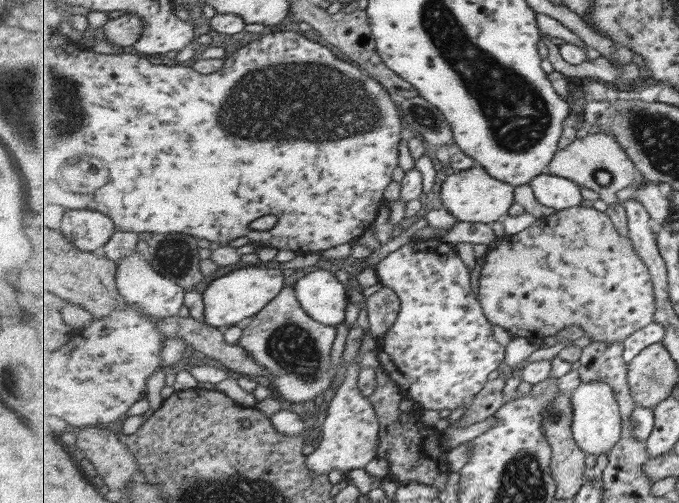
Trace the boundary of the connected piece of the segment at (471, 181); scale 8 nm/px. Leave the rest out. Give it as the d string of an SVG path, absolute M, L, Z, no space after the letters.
M474 166L465 171L455 171L442 183L440 196L442 204L451 211L459 222L482 222L491 224L501 216L508 214L516 202L516 187L508 182L491 176L481 166Z

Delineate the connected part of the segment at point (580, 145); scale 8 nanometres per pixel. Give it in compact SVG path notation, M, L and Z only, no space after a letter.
M606 130L586 135L582 139L575 139L567 148L559 149L547 172L555 176L568 177L569 180L580 184L581 188L596 190L599 193L599 199L607 206L619 200L617 198L619 190L637 186L640 176L628 152Z

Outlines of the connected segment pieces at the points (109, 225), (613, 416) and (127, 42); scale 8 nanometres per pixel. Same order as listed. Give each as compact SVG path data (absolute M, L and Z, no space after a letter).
M68 209L62 220L63 234L85 252L101 250L113 238L115 229L112 217L93 209Z
M596 380L596 382L581 381L572 393L572 401L574 406L572 431L581 450L587 454L594 454L597 457L596 460L606 452L611 454L624 434L620 404L613 387L602 380Z
M131 13L110 19L105 25L106 39L113 41L117 46L134 46L140 40L146 26L139 15Z

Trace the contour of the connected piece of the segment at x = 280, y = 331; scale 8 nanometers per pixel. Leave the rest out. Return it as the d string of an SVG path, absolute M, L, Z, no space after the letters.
M285 286L277 298L245 326L243 336L237 346L245 348L249 358L255 359L264 366L264 369L268 370L267 378L275 386L282 402L311 402L313 398L319 398L327 388L331 390L331 386L339 378L339 362L335 370L329 369L331 352L333 352L333 344L335 344L335 336L337 335L338 331L335 327L318 322L305 312L297 299L295 288Z

